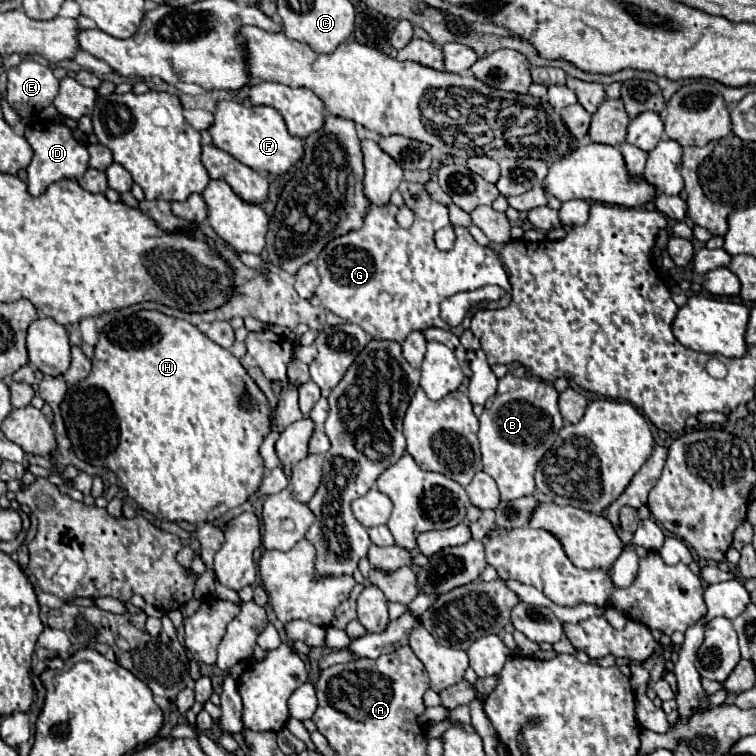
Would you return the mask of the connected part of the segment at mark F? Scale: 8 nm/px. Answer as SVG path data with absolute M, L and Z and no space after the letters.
M219 102L209 134L217 148L229 152L241 164L257 172L267 170L269 174L283 176L303 156L303 140L297 136L289 136L285 120L281 120L281 114L273 106L243 106L237 102Z

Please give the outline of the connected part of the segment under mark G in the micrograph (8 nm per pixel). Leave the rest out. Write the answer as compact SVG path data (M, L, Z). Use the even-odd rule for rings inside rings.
M401 182L399 184L399 192L403 194L405 206L411 208L415 212L415 222L411 228L399 228L395 222L395 214L397 214L397 206L395 204L387 204L387 206L369 206L369 212L363 218L363 226L359 230L347 232L345 236L333 238L323 252L317 258L317 270L321 276L321 284L315 292L315 296L321 300L321 306L327 308L329 312L337 314L339 318L353 322L357 326L361 326L369 336L373 336L375 340L393 340L393 342L403 342L407 338L409 332L413 330L425 330L431 326L443 328L443 330L451 330L453 334L461 336L461 332L465 330L465 326L453 328L447 322L441 320L439 316L439 304L447 298L453 296L457 292L465 292L465 290L477 290L481 286L487 284L497 284L501 286L507 294L499 300L499 302L491 302L491 306L487 308L505 308L511 302L511 284L507 278L507 272L499 260L499 256L485 246L479 246L473 236L469 234L467 228L455 228L455 246L449 252L441 252L435 246L433 234L445 226L449 226L449 210L447 206L433 202L431 196L425 192L423 184L413 184L413 182ZM413 194L419 196L419 200L413 200Z

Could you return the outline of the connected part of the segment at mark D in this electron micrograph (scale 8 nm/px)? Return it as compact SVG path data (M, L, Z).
M49 120L27 124L25 140L31 144L31 148L35 152L31 164L27 166L27 174L29 174L27 186L29 186L31 196L41 196L47 190L47 186L57 180L63 180L63 178L79 180L85 174L85 170L89 168L87 146L77 142L65 124L55 124Z

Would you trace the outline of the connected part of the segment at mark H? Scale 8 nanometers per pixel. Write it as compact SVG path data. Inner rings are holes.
M141 310L127 318L113 320L99 332L99 340L93 350L91 362L93 362L91 374L67 390L67 396L61 406L61 416L65 422L67 436L71 440L75 456L93 466L109 468L119 478L119 482L127 490L129 498L141 510L157 516L159 520L167 520L167 522L189 522L189 524L213 522L213 520L221 518L225 512L245 504L247 498L257 492L257 488L263 480L263 458L259 454L259 446L261 446L263 438L271 432L271 406L269 406L269 400L265 398L265 394L253 382L253 378L241 366L239 358L235 358L227 348L221 348L219 344L209 340L203 332L199 332L187 320L171 318L157 310Z

